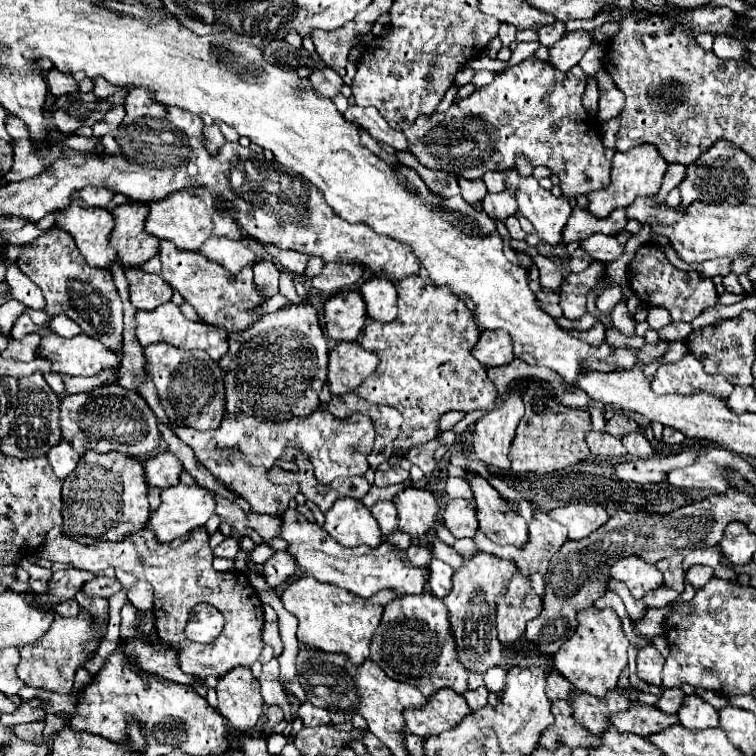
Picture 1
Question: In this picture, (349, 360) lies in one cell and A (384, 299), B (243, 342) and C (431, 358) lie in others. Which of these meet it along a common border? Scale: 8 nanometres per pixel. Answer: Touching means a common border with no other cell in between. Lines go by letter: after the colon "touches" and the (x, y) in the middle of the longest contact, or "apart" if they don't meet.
A: apart
B: touches (327, 366)
C: touches (375, 357)

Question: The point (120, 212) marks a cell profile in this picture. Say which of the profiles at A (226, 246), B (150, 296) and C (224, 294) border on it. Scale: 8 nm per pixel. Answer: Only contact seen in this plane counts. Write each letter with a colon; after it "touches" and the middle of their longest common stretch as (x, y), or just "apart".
A: apart
B: touches (132, 267)
C: touches (159, 247)

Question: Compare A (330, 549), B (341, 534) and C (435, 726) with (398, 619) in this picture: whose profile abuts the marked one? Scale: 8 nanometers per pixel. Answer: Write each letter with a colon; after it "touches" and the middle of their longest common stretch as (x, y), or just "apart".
A: touches (411, 594)
B: apart
C: touches (447, 689)

